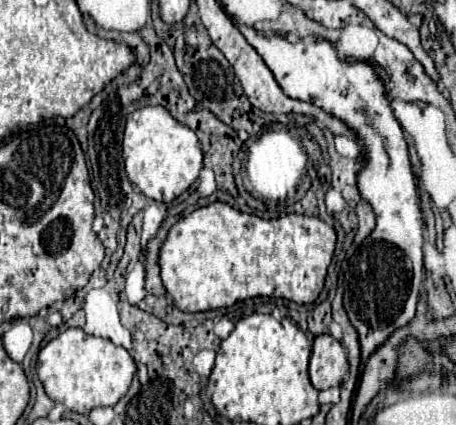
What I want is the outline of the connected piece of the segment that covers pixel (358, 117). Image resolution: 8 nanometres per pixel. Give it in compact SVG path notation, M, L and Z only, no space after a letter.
M237 21L235 27L261 55L285 95L313 103L341 119L357 133L365 151L357 185L361 197L377 215L377 227L349 259L343 295L347 315L359 333L361 365L365 367L369 355L387 343L393 331L411 323L423 287L423 215L403 129L393 115L383 81L367 61L339 59L335 45L327 39L299 39L291 43L279 33L265 37Z

